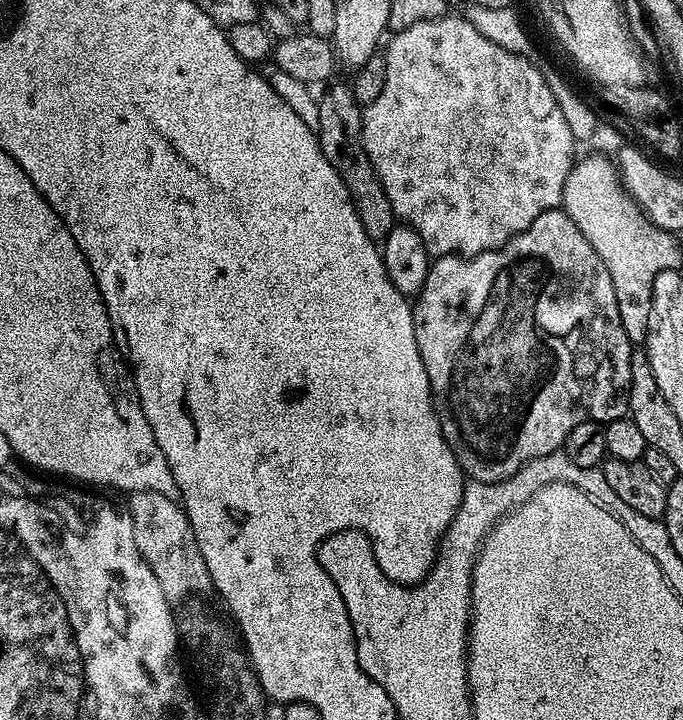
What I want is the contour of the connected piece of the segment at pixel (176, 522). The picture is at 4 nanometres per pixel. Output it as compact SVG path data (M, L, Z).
M134 492L127 500L126 508L132 514L134 526L134 542L150 570L154 570L154 578L158 578L158 586L162 586L166 598L176 602L187 596L196 596L199 592L211 593L212 579L183 507L157 492Z

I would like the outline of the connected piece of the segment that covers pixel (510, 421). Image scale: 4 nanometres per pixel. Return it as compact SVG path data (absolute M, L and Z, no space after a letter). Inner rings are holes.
M563 210L538 214L538 218L534 218L534 222L530 222L526 230L510 238L501 248L467 258L457 255L435 257L426 274L426 282L420 295L415 297L411 310L414 342L418 342L422 366L426 366L426 378L430 382L432 402L436 406L440 429L469 481L477 480L483 484L502 482L534 458L542 458L551 452L561 451L566 434L570 434L570 430L574 430L578 422L587 420L607 422L622 420L628 416L630 366L634 345L626 338L626 330L622 330L622 318L618 314L618 298L614 294L614 282L610 282L610 270L606 270L594 246L590 246L590 242L582 238L582 230L574 226L574 222Z

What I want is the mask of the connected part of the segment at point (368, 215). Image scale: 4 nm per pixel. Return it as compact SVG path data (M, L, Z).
M329 83L323 89L325 92L319 93L318 126L314 131L319 139L322 154L326 154L326 162L330 162L330 166L342 178L342 182L346 182L346 190L350 190L350 198L356 203L356 213L362 230L366 230L366 234L374 242L382 242L392 233L397 218L360 139L361 105L356 103L347 83L336 83Z

